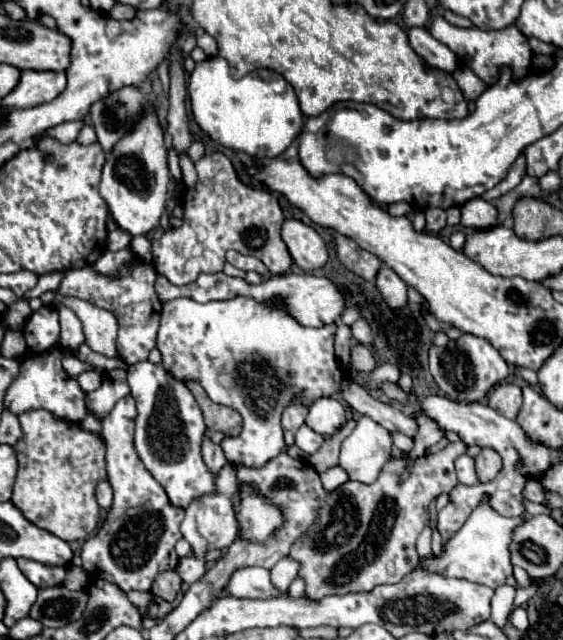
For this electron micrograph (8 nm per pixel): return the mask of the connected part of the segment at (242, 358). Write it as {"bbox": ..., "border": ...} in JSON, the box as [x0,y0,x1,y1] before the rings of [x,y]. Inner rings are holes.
{"bbox":[158,298,344,466],"border":[[[174,298],[164,302],[162,308],[158,350],[170,376],[202,384],[212,402],[240,412],[244,420],[240,436],[226,438],[220,444],[228,462],[264,466],[286,448],[280,416],[294,394],[310,386],[314,386],[314,398],[340,392],[344,372],[334,356],[334,332],[336,324],[304,328],[284,310],[256,304],[250,298],[204,304],[192,298]],[[218,374],[226,378],[218,378]]]}

